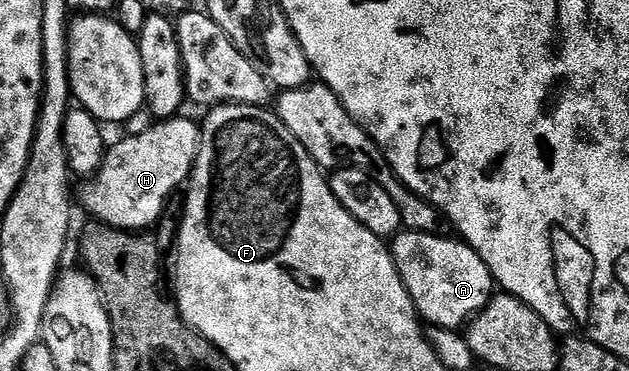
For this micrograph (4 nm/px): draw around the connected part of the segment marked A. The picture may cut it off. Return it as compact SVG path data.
M403 230L393 237L392 251L400 278L409 290L418 315L427 325L462 330L485 310L496 292L494 276L465 240Z

